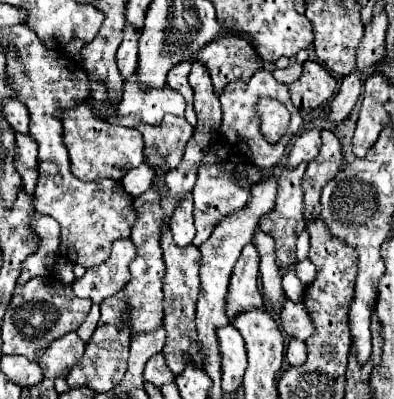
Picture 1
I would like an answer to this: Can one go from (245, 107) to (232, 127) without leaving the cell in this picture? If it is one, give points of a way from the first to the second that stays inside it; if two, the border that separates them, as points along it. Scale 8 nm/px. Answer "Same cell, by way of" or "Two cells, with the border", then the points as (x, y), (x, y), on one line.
Same cell, by way of (244, 120)

